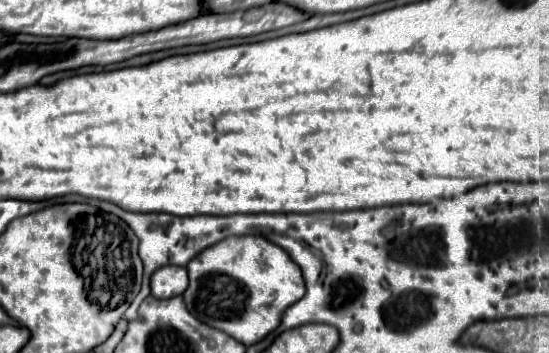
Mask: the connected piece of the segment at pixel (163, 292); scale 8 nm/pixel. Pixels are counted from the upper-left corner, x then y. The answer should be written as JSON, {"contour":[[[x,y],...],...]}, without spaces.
{"contour":[[[163,266],[151,276],[151,294],[155,298],[173,298],[187,288],[187,270],[183,266]]]}

